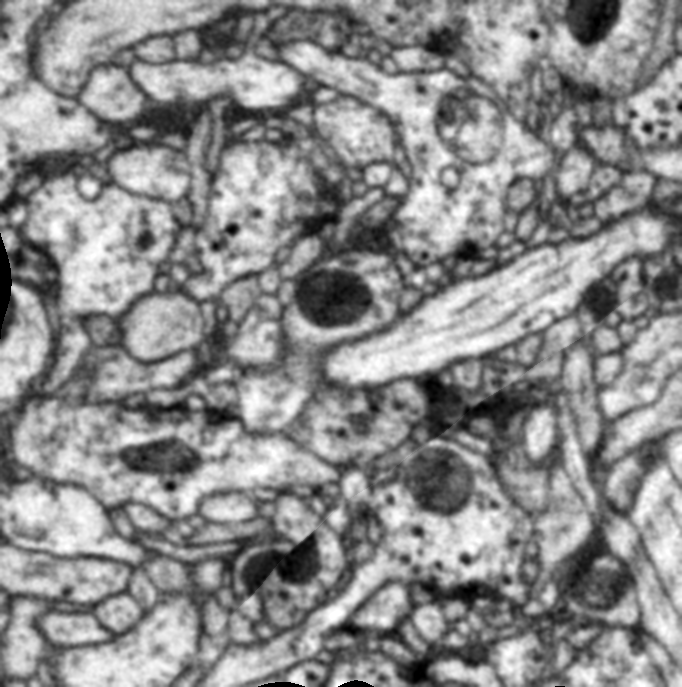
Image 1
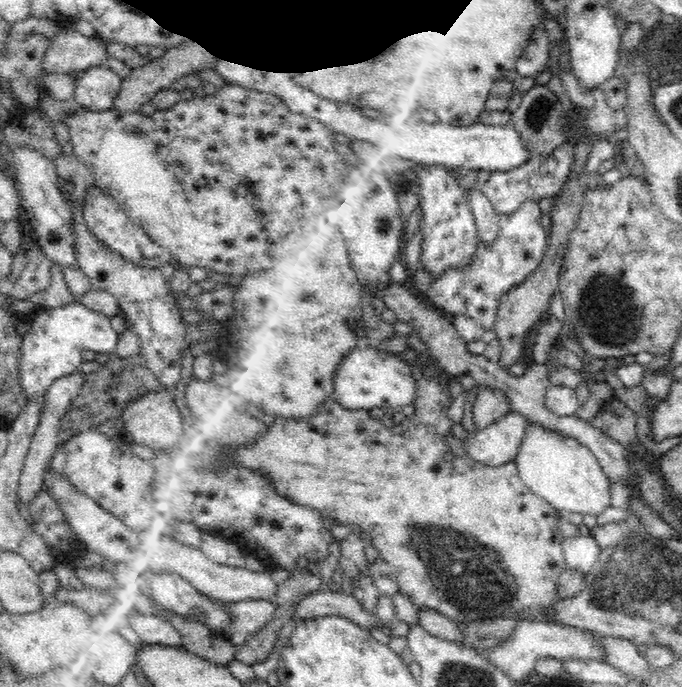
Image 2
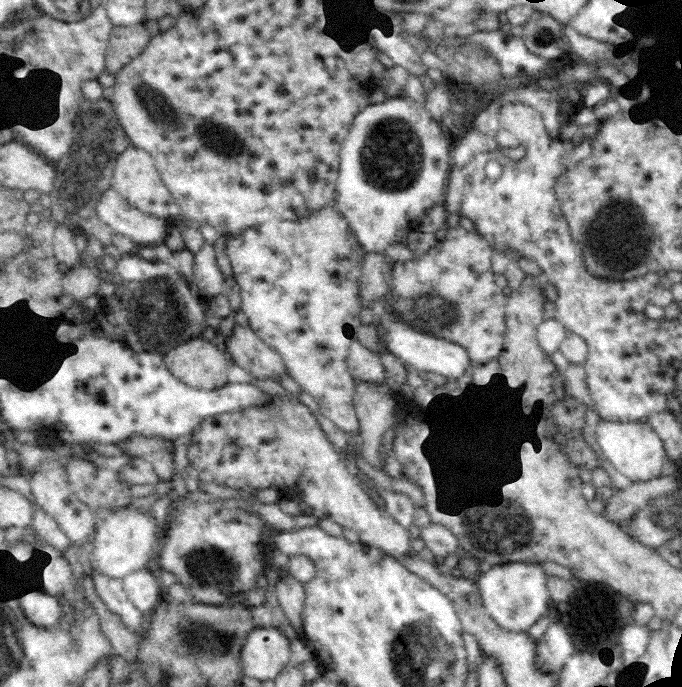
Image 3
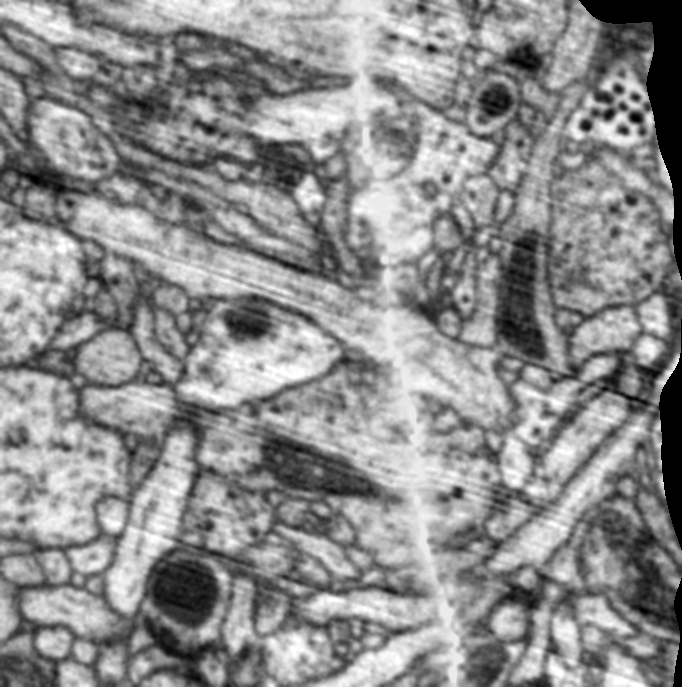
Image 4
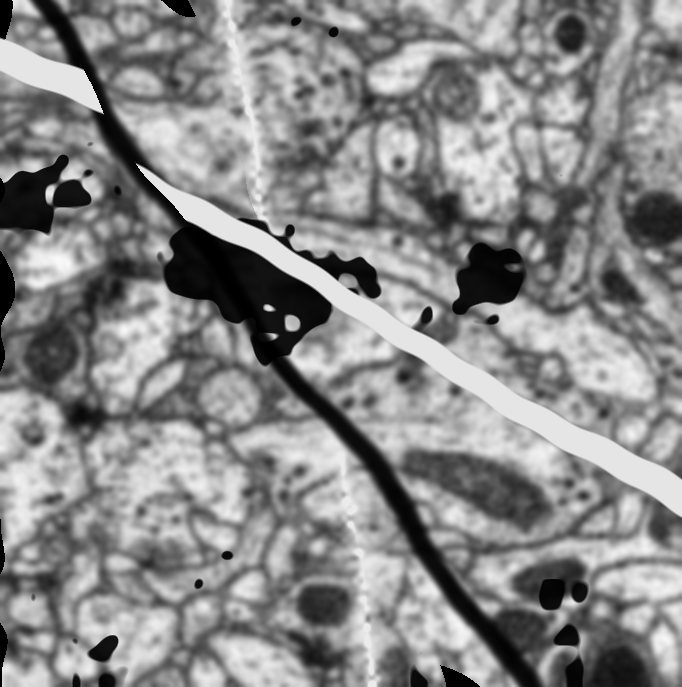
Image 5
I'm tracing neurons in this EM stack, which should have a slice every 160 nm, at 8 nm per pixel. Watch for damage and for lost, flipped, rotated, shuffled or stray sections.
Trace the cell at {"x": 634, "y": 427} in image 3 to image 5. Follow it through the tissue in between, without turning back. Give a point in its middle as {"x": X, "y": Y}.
{"x": 599, "y": 359}

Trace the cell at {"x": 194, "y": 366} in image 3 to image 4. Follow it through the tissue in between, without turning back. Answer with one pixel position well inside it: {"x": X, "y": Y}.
{"x": 111, "y": 359}

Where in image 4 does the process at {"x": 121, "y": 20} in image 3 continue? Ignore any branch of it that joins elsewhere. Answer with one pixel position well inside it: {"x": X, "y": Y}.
{"x": 78, "y": 64}

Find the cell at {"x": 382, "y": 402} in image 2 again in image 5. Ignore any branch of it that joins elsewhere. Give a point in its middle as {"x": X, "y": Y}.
{"x": 321, "y": 343}

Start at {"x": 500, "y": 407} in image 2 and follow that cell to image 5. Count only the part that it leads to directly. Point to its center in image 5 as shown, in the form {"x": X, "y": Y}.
{"x": 605, "y": 260}

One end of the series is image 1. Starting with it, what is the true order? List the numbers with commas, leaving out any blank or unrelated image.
1, 4, 5, 2, 3

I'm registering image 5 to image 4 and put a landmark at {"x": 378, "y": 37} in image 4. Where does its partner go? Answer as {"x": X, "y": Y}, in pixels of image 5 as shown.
{"x": 444, "y": 1}

